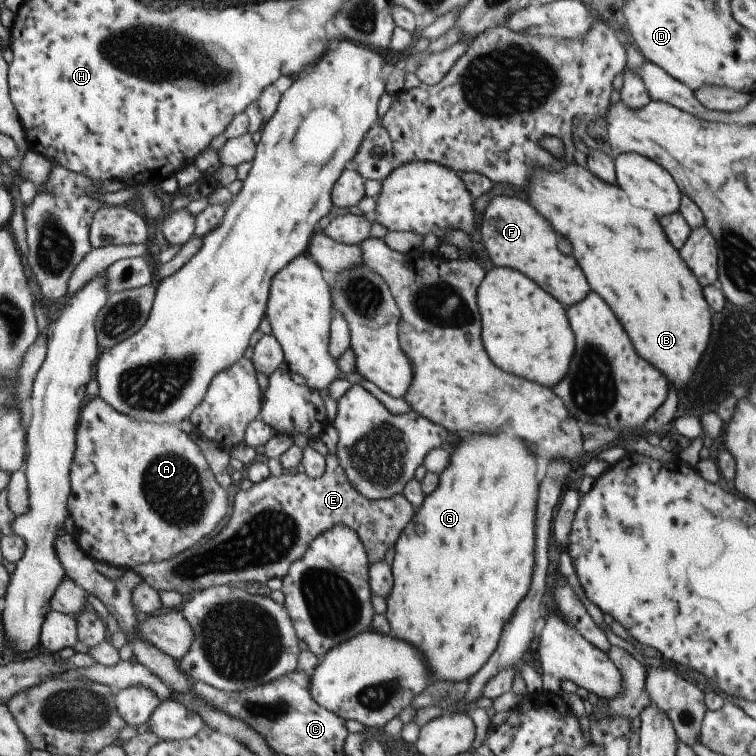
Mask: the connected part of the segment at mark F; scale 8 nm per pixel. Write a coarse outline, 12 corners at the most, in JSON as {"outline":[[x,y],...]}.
{"outline":[[493,198],[473,237],[563,306],[589,292],[549,222]]}

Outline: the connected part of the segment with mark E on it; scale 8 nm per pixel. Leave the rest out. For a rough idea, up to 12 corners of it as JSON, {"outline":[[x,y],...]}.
{"outline":[[335,454],[239,489],[227,524],[131,570],[155,591],[282,580],[335,523],[369,564],[415,510],[347,483]]}

